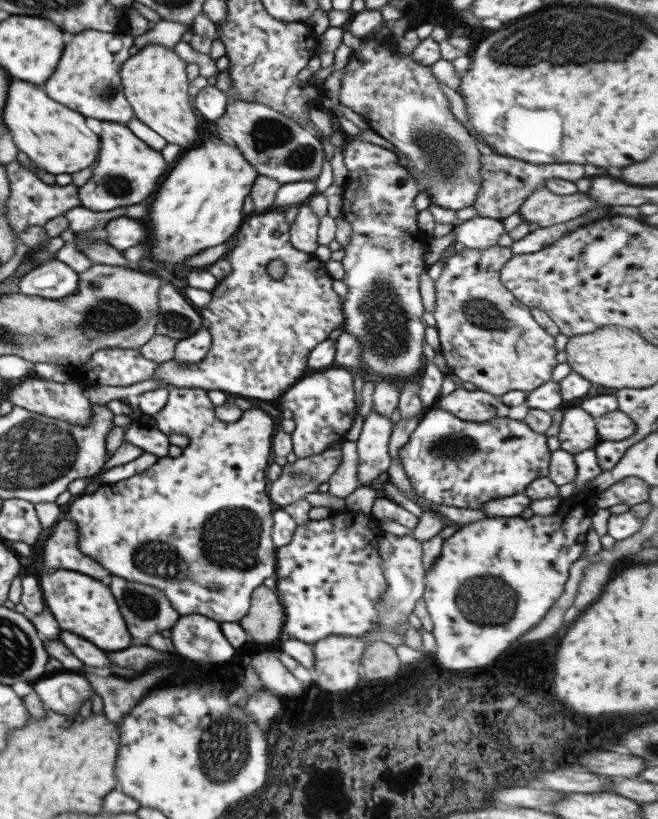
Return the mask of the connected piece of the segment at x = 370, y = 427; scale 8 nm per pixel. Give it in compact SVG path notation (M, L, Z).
M370 411L363 420L363 427L356 441L359 465L357 468L359 486L373 486L383 472L390 466L390 435L393 427L390 417Z

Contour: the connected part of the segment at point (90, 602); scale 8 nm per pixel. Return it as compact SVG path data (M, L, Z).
M63 568L53 571L43 571L39 577L41 590L44 590L44 601L46 603L46 610L50 610L60 628L74 632L82 638L86 638L88 642L96 644L102 650L124 650L132 644L132 636L126 628L126 622L118 610L116 598L112 596L110 588L104 586L102 582L84 576L80 572L70 572Z

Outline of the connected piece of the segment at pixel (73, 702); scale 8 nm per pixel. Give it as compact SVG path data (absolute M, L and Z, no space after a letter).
M69 671L56 672L56 676L40 680L34 688L46 708L65 715L78 712L83 702L96 693L79 672Z

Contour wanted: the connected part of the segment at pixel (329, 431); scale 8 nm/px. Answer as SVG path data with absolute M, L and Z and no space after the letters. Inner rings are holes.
M328 368L302 377L280 396L282 407L293 412L296 429L292 432L291 439L297 458L324 452L334 443L346 440L356 414L354 381L349 369Z

